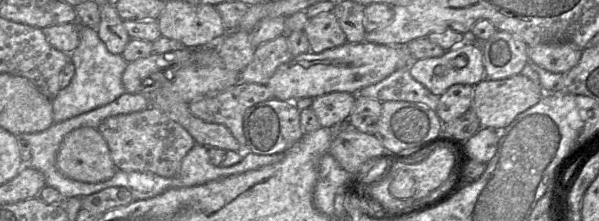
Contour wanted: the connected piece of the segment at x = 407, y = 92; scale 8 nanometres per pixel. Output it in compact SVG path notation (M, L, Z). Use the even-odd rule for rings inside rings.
M400 68L382 81L360 89L357 94L368 98L385 101L406 101L422 103L436 110L439 97L432 94L425 86L412 78L409 68Z

